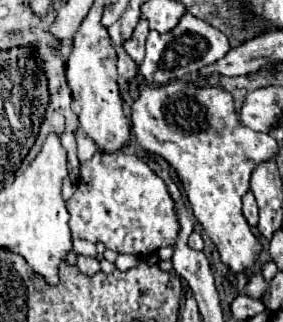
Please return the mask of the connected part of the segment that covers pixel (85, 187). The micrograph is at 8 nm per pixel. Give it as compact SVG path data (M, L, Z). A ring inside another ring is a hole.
M97 152L91 160L81 164L79 184L71 200L67 200L67 210L71 214L69 228L73 238L103 242L109 250L121 254L135 254L139 258L145 258L157 252L161 246L173 246L173 240L177 238L177 216L173 212L173 200L163 180L155 176L145 162L127 152L115 152L115 154Z

